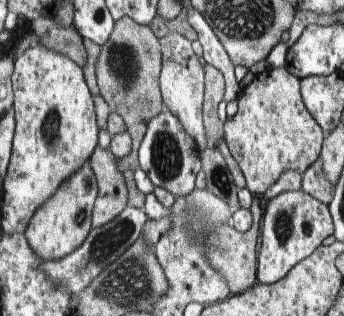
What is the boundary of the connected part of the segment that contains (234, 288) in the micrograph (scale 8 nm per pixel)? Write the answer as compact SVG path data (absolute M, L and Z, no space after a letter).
M254 195L251 207L251 227L246 232L238 232L230 223L219 225L216 232L208 237L208 257L212 267L225 280L229 286L230 295L245 293L257 282L257 249L261 235L261 222L264 213L260 207L259 199Z

